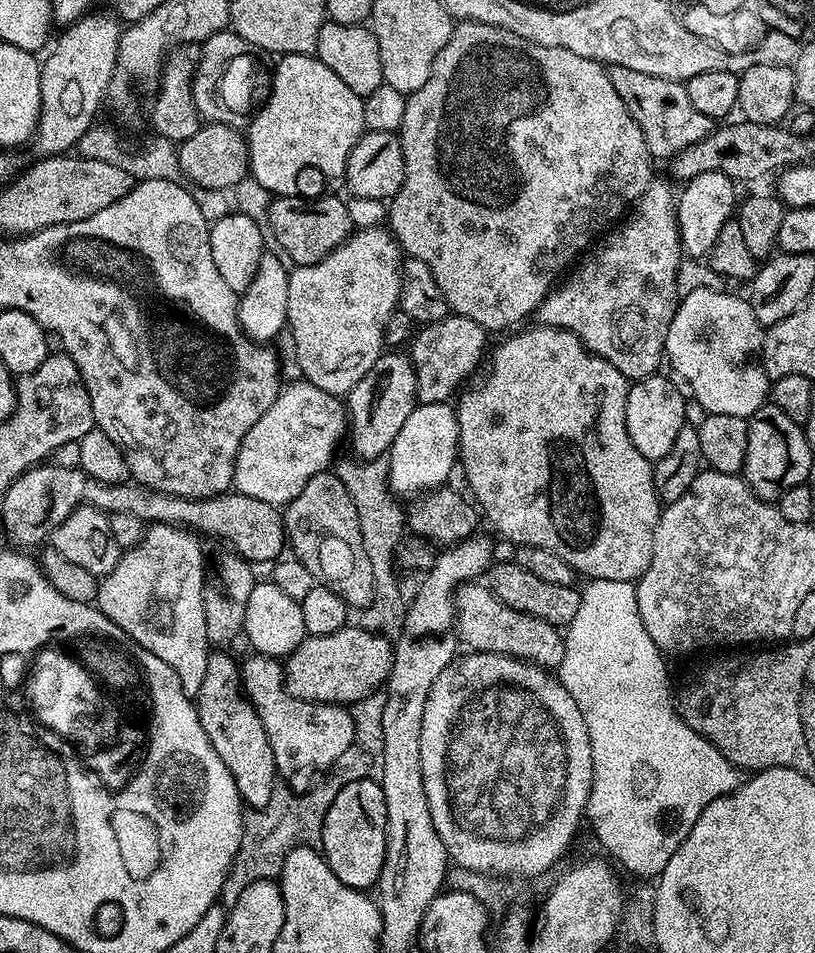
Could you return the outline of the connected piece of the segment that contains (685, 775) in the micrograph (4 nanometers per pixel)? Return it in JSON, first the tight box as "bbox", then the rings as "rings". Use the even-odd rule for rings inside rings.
{"bbox":[558,580,742,878],"rings":[[[588,580],[585,585],[583,585],[580,593],[578,614],[574,614],[574,622],[570,622],[563,633],[564,657],[560,663],[558,675],[562,686],[566,686],[566,690],[574,698],[574,702],[578,702],[578,710],[582,710],[582,718],[586,722],[586,730],[590,734],[592,789],[588,795],[586,820],[587,823],[592,823],[592,828],[596,831],[601,846],[609,852],[607,855],[621,869],[624,867],[626,871],[640,876],[636,878],[656,878],[659,877],[662,870],[666,870],[666,862],[670,862],[670,858],[674,858],[674,850],[678,850],[678,846],[682,846],[682,842],[686,842],[686,838],[690,834],[690,830],[694,830],[694,822],[698,822],[702,810],[706,810],[706,806],[710,802],[714,802],[740,787],[742,772],[741,769],[734,767],[710,741],[702,738],[694,730],[690,730],[690,726],[686,726],[684,719],[676,713],[674,692],[673,689],[672,692],[668,689],[668,668],[664,665],[666,656],[665,653],[660,651],[659,646],[654,642],[654,638],[650,638],[650,634],[646,632],[646,626],[642,624],[642,614],[638,614],[635,583],[631,580],[623,580],[622,582]]]}

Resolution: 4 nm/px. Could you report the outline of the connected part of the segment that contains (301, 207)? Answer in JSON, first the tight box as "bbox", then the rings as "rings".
{"bbox":[267,196,354,266],"rings":[[[302,196],[275,197],[268,208],[267,227],[271,239],[273,236],[284,247],[283,255],[296,266],[313,264],[326,258],[354,231],[350,222],[350,210],[343,199],[340,201],[336,196],[320,196],[317,200],[303,200]]]}

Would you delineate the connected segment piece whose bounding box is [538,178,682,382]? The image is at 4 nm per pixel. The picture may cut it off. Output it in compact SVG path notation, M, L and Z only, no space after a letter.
M660 178L653 179L626 218L621 219L599 241L601 244L597 243L553 287L538 309L541 325L572 332L594 355L609 360L614 370L618 370L629 382L657 375L659 368L656 367L660 360L662 364L665 359L666 334L670 330L670 322L678 303L676 275L679 274L682 249L680 227L676 221L677 197L674 195L674 188L672 192L673 185L668 184L663 184Z

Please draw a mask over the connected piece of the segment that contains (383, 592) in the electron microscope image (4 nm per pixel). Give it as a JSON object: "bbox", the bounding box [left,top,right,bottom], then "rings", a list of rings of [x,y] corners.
{"bbox":[334,453,408,638],"rings":[[[387,453],[372,460],[352,460],[344,460],[340,464],[338,462],[334,471],[346,486],[351,501],[354,502],[354,508],[358,511],[360,533],[366,556],[370,558],[370,566],[374,569],[375,584],[374,598],[370,606],[361,609],[358,624],[368,632],[394,638],[399,635],[404,625],[408,605],[394,574],[396,545],[406,534],[407,513],[402,506],[400,508],[394,504],[396,500],[388,486],[389,458]]]}

